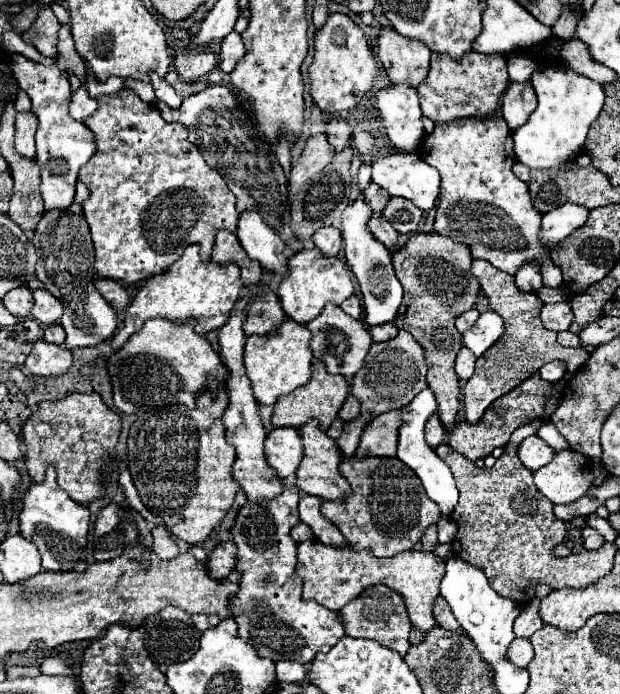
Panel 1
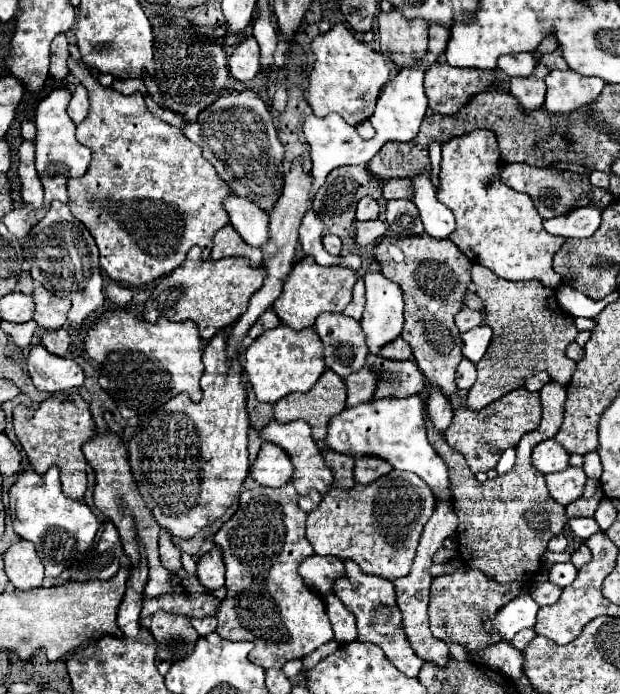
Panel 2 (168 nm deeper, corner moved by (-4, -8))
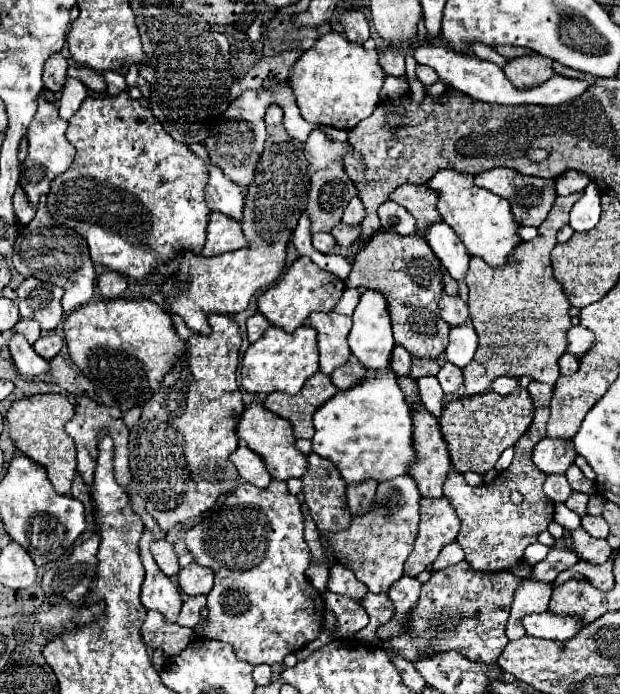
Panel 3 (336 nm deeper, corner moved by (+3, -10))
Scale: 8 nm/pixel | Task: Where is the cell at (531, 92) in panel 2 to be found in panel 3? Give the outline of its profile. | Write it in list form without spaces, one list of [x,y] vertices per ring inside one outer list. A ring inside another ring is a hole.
[[[534,54],[510,60],[504,66],[504,74],[516,88],[526,88],[544,84],[554,74],[554,70],[552,70],[552,60]]]

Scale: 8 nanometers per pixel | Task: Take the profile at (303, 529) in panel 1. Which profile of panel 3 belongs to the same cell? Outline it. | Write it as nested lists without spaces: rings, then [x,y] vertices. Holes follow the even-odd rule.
[[[410,474],[378,484],[374,504],[360,516],[352,516],[348,530],[320,532],[322,540],[334,552],[334,560],[350,568],[370,592],[380,594],[404,576],[404,562],[418,536],[420,522],[420,494]]]

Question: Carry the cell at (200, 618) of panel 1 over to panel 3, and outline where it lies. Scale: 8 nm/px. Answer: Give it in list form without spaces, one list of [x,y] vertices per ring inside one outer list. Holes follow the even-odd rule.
[[[192,596],[182,604],[182,612],[178,616],[178,624],[180,626],[188,626],[194,628],[200,622],[200,610],[206,604],[206,596]]]

